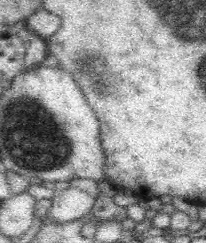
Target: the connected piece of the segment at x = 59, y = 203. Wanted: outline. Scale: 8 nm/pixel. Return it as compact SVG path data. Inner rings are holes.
M72 186L63 189L63 191L55 192L52 199L53 205L51 205L47 215L51 220L49 223L53 224L55 222L68 223L80 219L86 215L85 213L90 213L95 203L95 197Z

